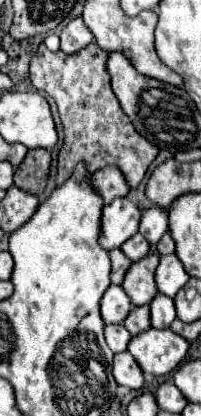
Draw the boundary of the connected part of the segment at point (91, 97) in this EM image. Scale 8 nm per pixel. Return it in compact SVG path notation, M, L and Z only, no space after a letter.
M74 17L60 31L60 49L64 53L48 51L40 43L38 51L32 55L30 61L30 83L36 89L46 91L56 101L60 121L64 127L64 145L58 153L56 185L60 187L66 179L72 177L76 165L84 163L88 175L92 175L102 167L110 167L110 165L118 167L128 187L136 189L144 179L150 163L156 159L158 147L146 141L142 135L138 135L130 119L122 111L116 95L110 89L110 77L106 73L108 53L102 51L96 43L92 43L92 39L94 37L90 29L84 25L82 17Z

